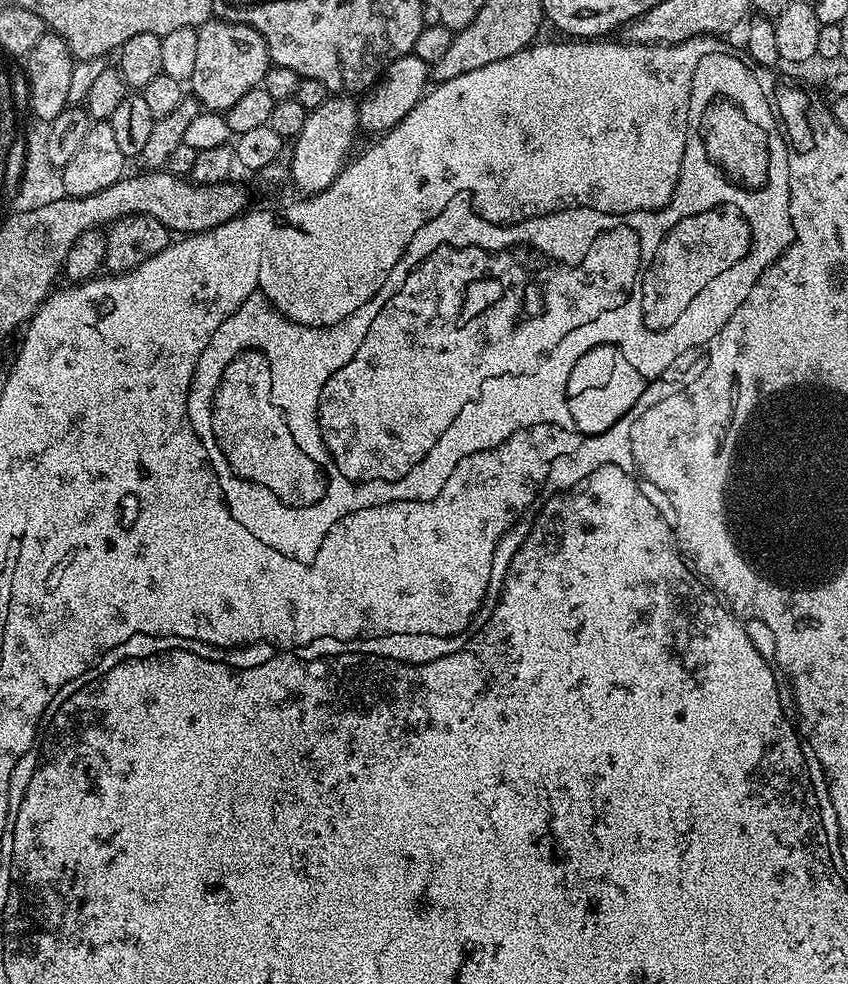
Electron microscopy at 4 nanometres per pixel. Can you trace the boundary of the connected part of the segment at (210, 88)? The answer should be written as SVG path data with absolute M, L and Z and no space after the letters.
M209 18L196 28L194 62L186 77L186 83L192 87L191 95L201 109L224 114L230 106L234 106L234 102L238 102L238 98L242 98L242 94L263 85L264 75L269 66L270 61L264 40L253 28L248 24L231 24L229 20Z

